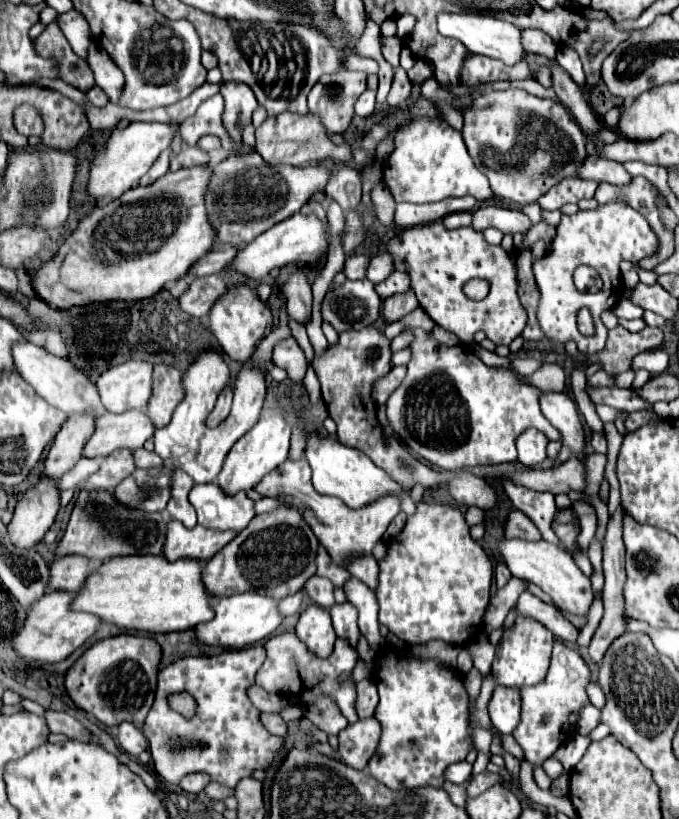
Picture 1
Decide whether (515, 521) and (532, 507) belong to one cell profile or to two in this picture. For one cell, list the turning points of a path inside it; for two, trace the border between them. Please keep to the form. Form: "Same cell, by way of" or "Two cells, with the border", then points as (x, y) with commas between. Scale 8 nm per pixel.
Two cells, with the border (514, 509), (520, 510), (520, 512), (523, 512), (532, 520), (535, 527), (540, 531), (541, 539)

